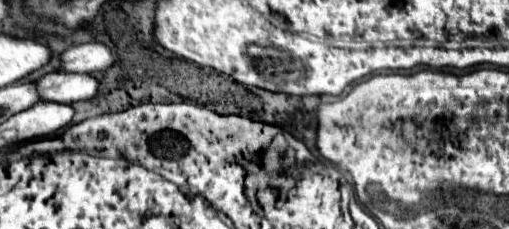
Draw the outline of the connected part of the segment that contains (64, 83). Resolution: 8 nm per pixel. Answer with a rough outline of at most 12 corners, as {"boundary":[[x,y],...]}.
{"boundary":[[49,73],[37,81],[45,101],[93,99],[99,81],[83,73]]}

